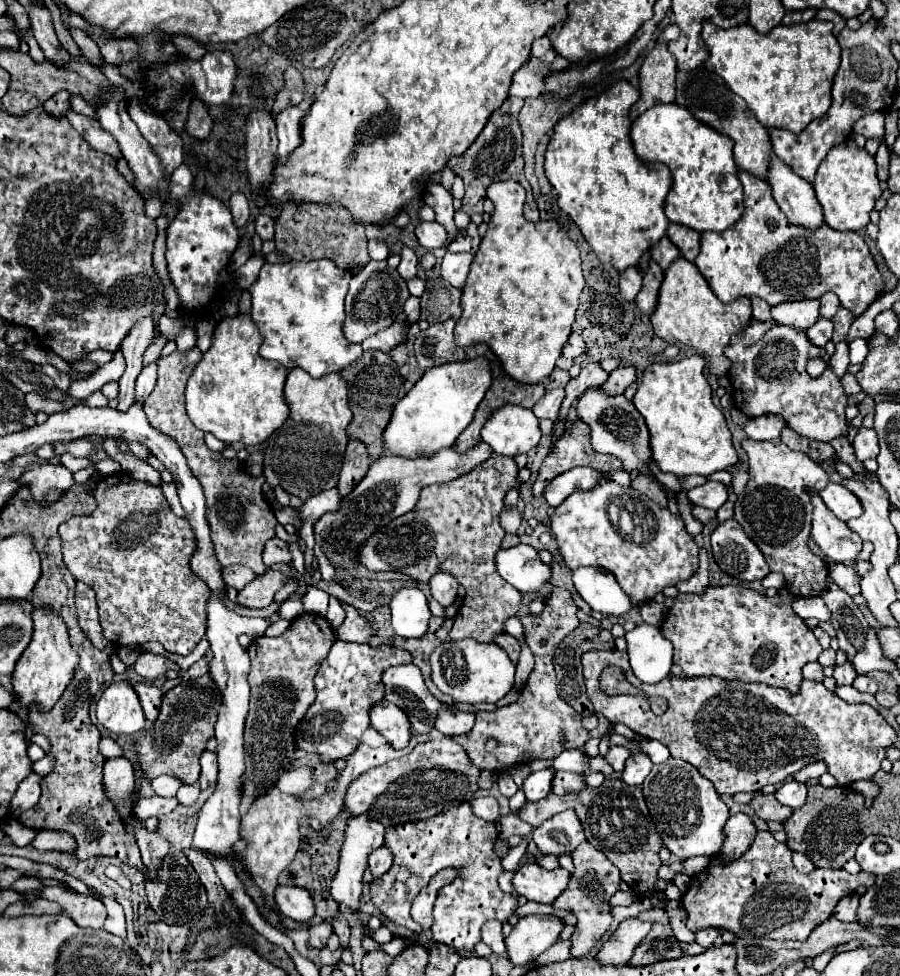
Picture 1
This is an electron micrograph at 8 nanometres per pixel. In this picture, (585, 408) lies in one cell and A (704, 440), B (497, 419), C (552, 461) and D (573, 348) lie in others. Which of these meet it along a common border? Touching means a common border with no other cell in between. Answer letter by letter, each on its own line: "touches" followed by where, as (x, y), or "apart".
A: touches (646, 428)
B: apart
C: touches (589, 436)
D: apart

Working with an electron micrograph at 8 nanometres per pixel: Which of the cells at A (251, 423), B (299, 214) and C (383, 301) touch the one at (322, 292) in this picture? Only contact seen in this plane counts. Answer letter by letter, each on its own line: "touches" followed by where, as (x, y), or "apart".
A: touches (262, 343)
B: touches (324, 258)
C: touches (344, 315)

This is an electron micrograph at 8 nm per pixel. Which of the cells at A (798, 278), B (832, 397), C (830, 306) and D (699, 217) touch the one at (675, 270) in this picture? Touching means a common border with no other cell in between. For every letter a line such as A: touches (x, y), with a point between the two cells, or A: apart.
A: touches (712, 290)
B: touches (728, 343)
C: apart
D: apart

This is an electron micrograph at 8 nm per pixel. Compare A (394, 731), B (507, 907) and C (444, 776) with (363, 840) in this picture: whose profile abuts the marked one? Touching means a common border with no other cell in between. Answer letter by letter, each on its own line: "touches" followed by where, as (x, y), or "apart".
A: apart
B: touches (384, 835)
C: touches (371, 817)

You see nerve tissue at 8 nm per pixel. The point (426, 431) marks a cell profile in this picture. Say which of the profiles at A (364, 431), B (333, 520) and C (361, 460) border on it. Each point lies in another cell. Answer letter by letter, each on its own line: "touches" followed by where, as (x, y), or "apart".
A: touches (388, 423)
B: touches (421, 454)
C: apart

